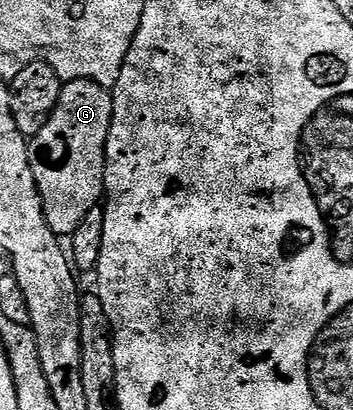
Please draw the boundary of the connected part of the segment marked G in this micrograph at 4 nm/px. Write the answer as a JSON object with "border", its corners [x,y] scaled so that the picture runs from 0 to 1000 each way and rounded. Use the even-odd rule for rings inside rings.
{"border":[[[201,195],[176,212],[167,229],[167,249],[156,259],[156,268],[144,278],[144,288],[133,298],[133,307],[122,307],[122,317],[110,317],[105,332],[82,341],[82,383],[88,385],[88,424],[99,424],[99,444],[110,454],[110,473],[122,493],[122,512],[133,532],[133,551],[144,551],[144,561],[167,580],[204,578],[212,561],[224,561],[224,541],[235,541],[235,532],[246,532],[246,522],[258,522],[263,507],[278,505],[289,495],[292,471],[297,463],[297,349],[303,346],[303,327],[314,317],[314,288],[320,285],[320,229],[317,222],[292,210],[280,210],[255,195]]]}

